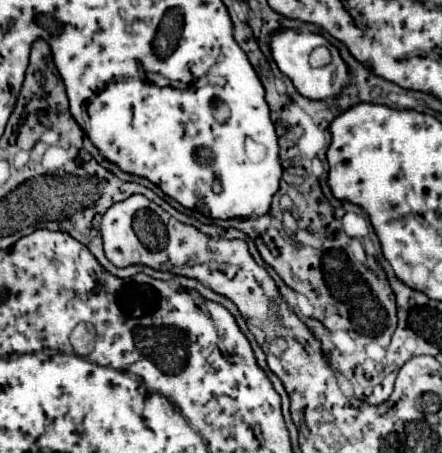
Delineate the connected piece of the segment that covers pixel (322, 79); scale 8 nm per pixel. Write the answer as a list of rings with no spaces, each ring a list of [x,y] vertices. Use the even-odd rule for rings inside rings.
[[[279,30],[273,34],[271,38],[271,54],[279,66],[279,70],[291,78],[291,82],[295,84],[297,92],[309,100],[327,100],[327,98],[339,98],[349,82],[349,68],[343,62],[343,58],[339,56],[339,50],[333,48],[333,62],[325,68],[313,68],[309,64],[309,54],[319,48],[319,46],[327,46],[327,40],[321,34],[299,34],[293,30]]]

